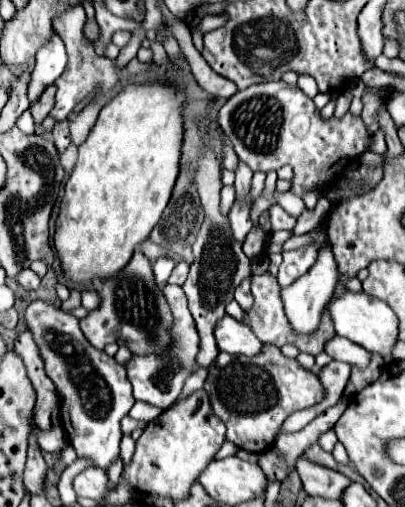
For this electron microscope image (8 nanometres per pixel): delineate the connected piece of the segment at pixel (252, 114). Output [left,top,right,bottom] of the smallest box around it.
[219,81,371,197]

